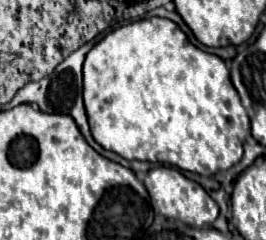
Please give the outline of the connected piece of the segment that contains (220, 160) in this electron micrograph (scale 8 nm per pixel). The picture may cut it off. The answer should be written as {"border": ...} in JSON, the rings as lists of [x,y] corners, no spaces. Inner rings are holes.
{"border":[[[148,18],[148,20],[138,20],[132,22],[128,26],[120,26],[116,30],[112,30],[110,34],[106,34],[88,54],[86,54],[86,62],[84,62],[84,106],[88,112],[88,122],[90,122],[90,130],[94,140],[110,152],[120,154],[126,160],[142,160],[142,162],[152,162],[152,164],[170,164],[176,166],[180,170],[186,172],[196,172],[202,176],[212,176],[220,170],[228,170],[230,166],[238,164],[242,158],[242,142],[246,140],[246,136],[250,134],[250,118],[248,112],[244,110],[238,92],[232,88],[230,82],[230,74],[226,64],[222,62],[222,58],[218,58],[216,54],[208,54],[202,52],[200,48],[196,48],[186,34],[170,20],[166,18]]]}

